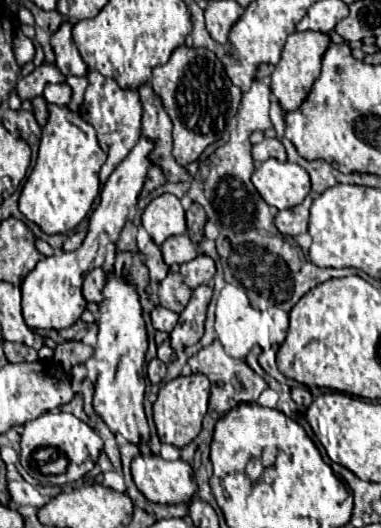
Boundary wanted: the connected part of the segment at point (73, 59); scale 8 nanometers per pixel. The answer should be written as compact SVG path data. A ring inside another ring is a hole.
M65 22L57 32L51 34L51 46L55 52L55 64L61 70L61 74L73 74L73 76L87 76L87 64L79 56L77 46L71 38L71 24Z

